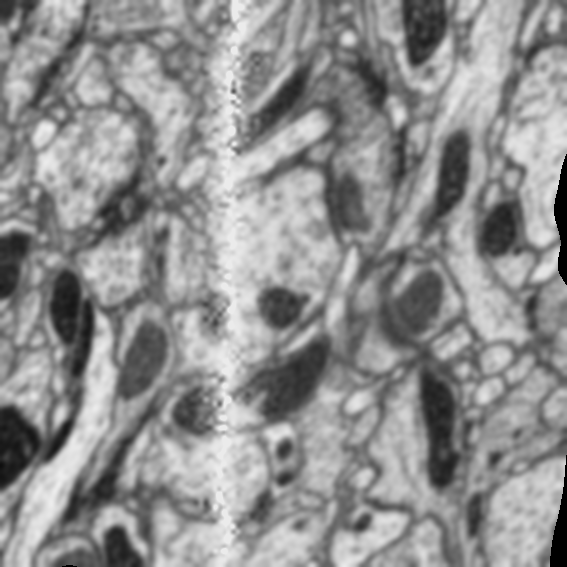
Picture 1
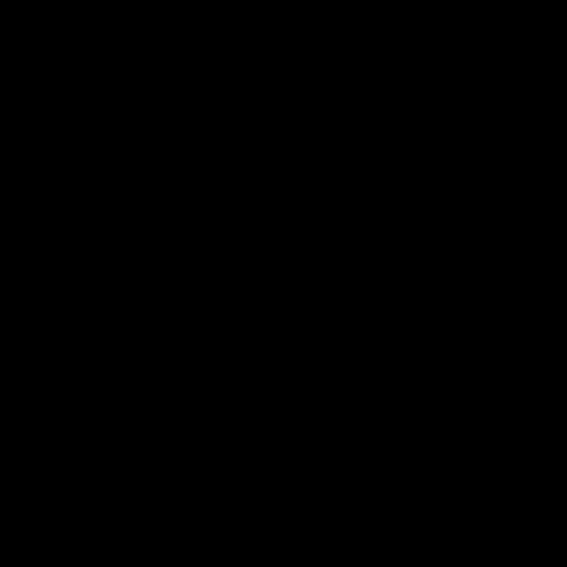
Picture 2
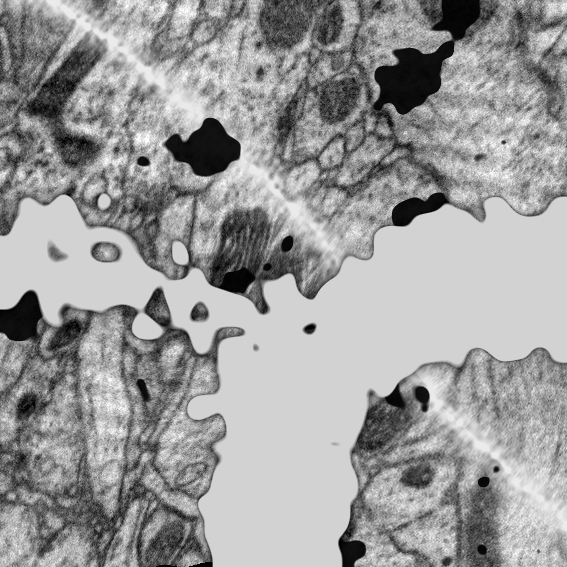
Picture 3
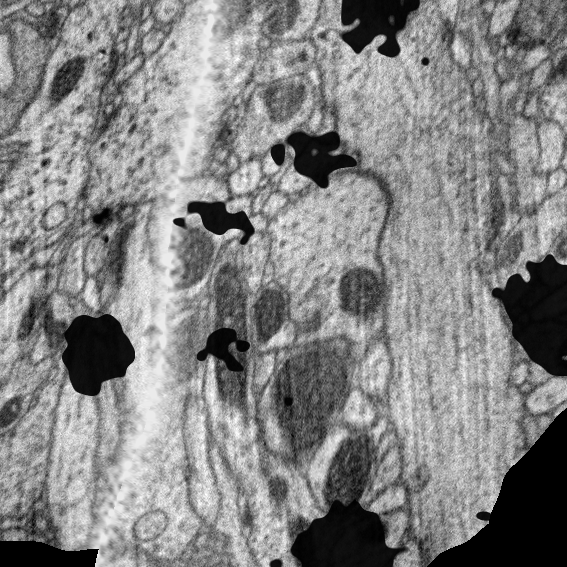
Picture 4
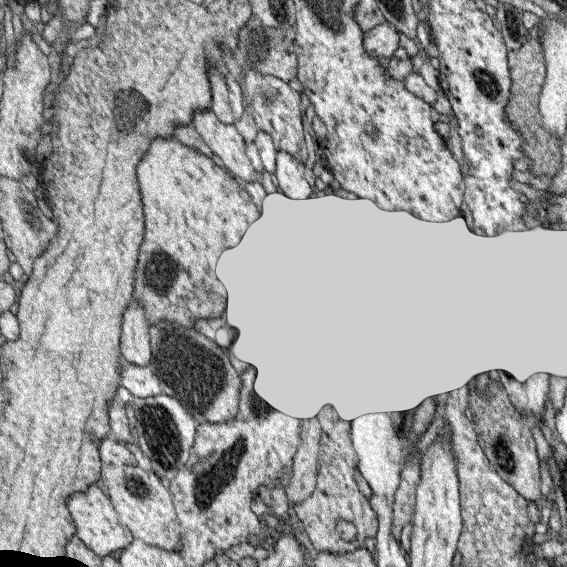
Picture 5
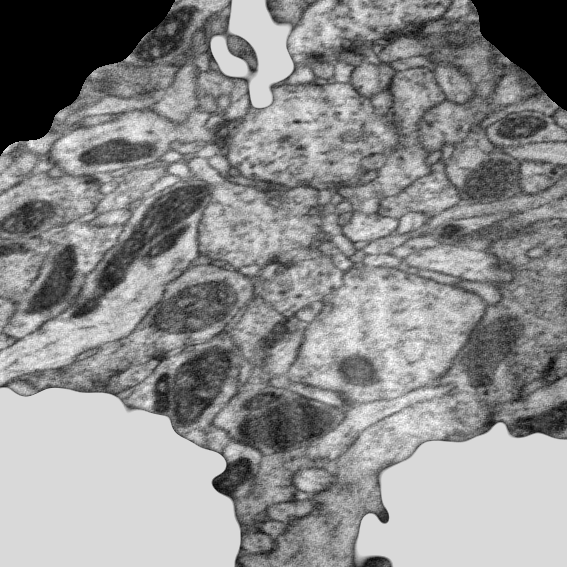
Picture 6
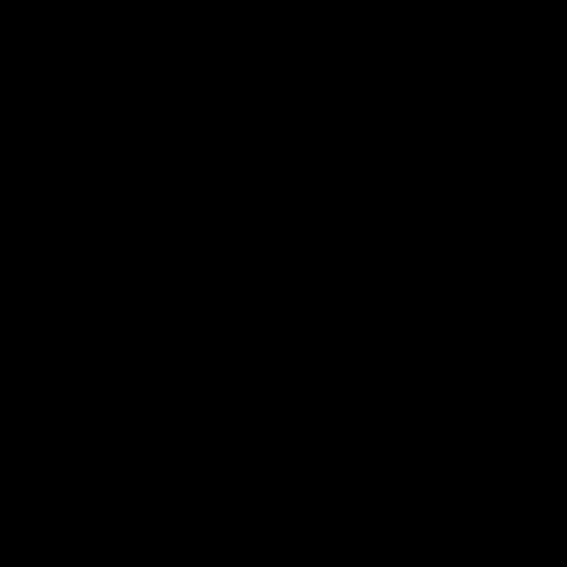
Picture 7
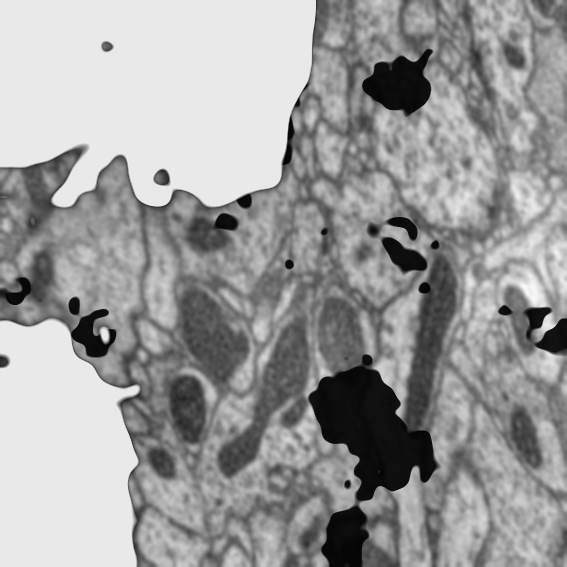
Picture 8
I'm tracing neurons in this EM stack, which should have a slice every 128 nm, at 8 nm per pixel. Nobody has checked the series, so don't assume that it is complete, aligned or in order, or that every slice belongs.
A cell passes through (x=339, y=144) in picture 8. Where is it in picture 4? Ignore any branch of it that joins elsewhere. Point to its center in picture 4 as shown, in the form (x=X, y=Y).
(x=243, y=182)

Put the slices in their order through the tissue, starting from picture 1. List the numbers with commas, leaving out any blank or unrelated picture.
1, 6, 8, 5, 4, 3

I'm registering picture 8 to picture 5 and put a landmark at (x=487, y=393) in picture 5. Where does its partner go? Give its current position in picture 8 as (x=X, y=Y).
(x=499, y=370)

